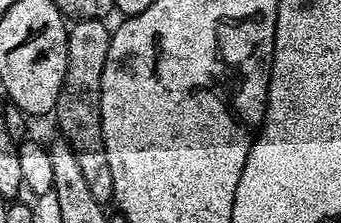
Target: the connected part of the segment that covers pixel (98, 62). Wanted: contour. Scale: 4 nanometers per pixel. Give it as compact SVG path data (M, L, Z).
M93 17L83 21L75 20L69 26L66 38L68 39L68 67L64 71L64 83L58 96L58 102L54 108L53 120L58 120L57 132L66 138L66 142L74 148L76 159L80 161L80 171L84 174L84 180L92 190L92 196L103 203L113 202L114 188L112 187L112 167L108 167L108 155L104 147L104 135L102 134L102 116L100 115L100 95L102 94L102 76L104 75L104 63L108 59L108 47L110 46L111 26L106 26L105 20Z

